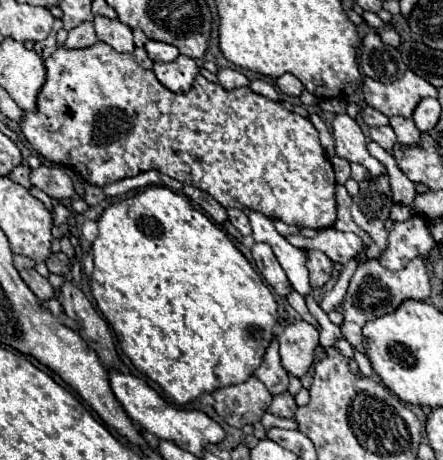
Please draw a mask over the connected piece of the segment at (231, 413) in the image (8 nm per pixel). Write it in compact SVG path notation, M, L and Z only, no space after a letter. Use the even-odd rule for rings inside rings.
M253 376L247 382L219 388L213 392L217 414L235 428L255 424L269 410L271 394L269 390Z

